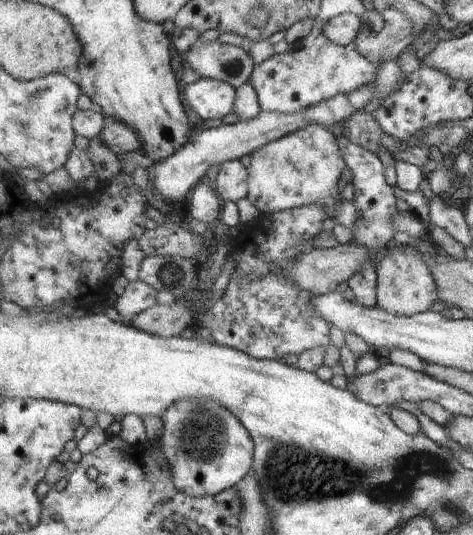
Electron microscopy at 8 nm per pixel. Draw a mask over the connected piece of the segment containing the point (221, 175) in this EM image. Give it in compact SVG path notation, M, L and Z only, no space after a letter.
M240 160L222 163L214 184L215 191L224 201L238 202L240 198L248 196L249 172Z

